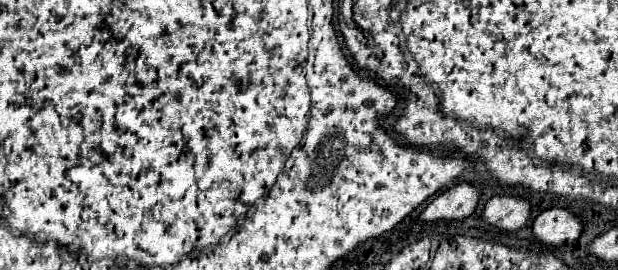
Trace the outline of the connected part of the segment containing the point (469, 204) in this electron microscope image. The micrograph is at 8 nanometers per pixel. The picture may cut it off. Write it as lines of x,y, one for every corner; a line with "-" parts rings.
469,183
453,185
451,189
439,193
417,217
419,223
435,223
435,221
453,221
453,219
465,219
469,217
479,201
477,187

